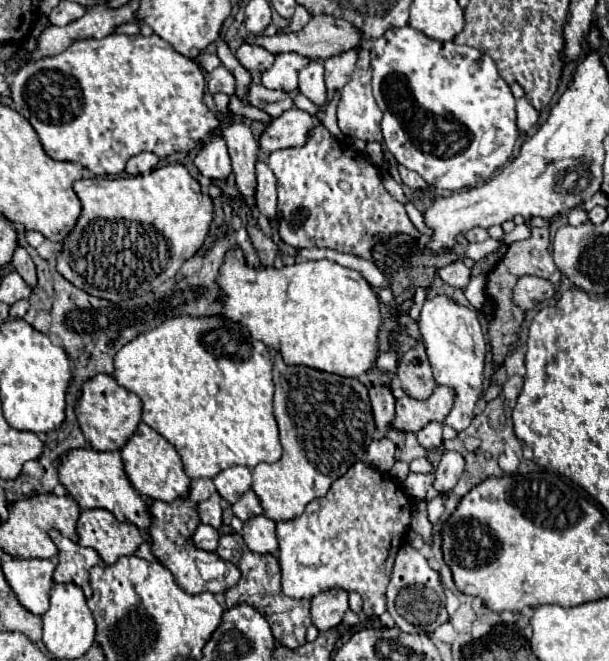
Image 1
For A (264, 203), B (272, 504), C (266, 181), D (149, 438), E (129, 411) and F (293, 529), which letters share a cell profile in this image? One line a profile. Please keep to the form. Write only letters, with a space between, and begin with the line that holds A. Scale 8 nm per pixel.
A C
B
D
E
F

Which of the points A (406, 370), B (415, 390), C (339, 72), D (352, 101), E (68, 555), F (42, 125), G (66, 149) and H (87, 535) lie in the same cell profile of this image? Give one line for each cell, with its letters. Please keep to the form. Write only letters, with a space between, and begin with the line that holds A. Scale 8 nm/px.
A B
C
D
E
F G
H

